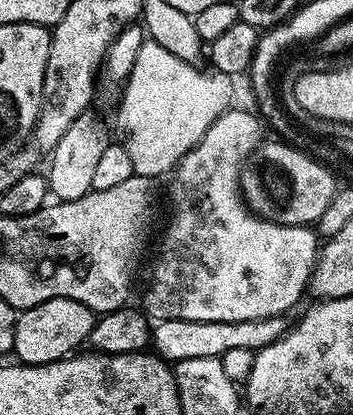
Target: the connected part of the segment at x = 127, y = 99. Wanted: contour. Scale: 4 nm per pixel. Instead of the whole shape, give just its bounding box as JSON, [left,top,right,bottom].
[118,40,231,179]

